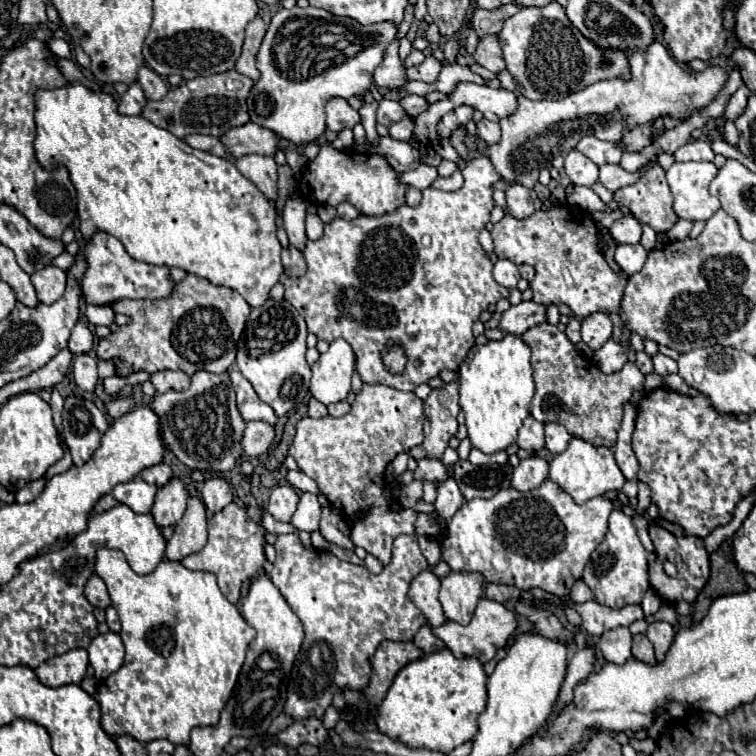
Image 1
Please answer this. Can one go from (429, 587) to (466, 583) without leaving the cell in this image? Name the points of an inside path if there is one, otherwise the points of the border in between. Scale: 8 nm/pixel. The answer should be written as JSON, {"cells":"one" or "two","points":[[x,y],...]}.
{"cells":"two","points":[[441,579],[441,590],[439,593],[439,599],[440,604],[442,605],[442,610],[444,611],[444,616],[446,617],[447,621]]}

